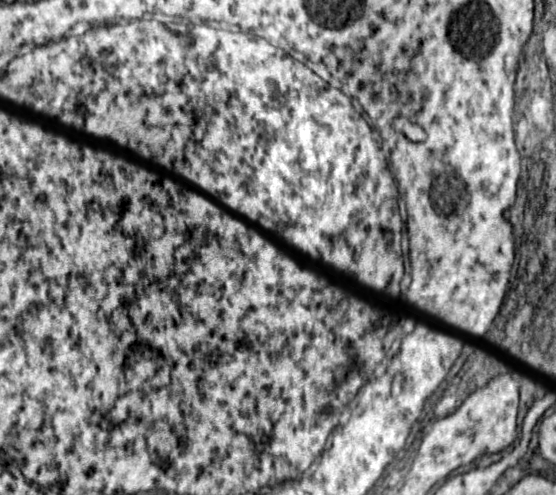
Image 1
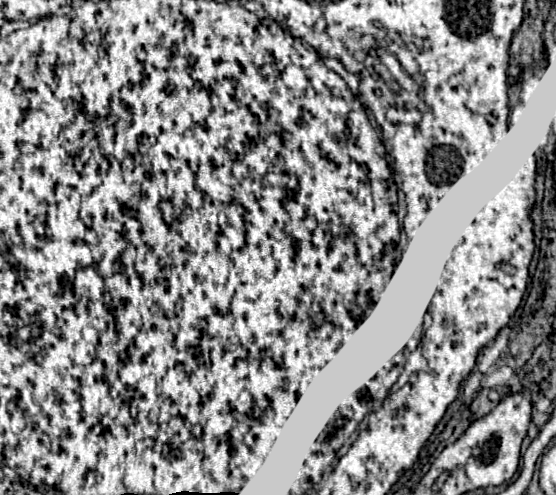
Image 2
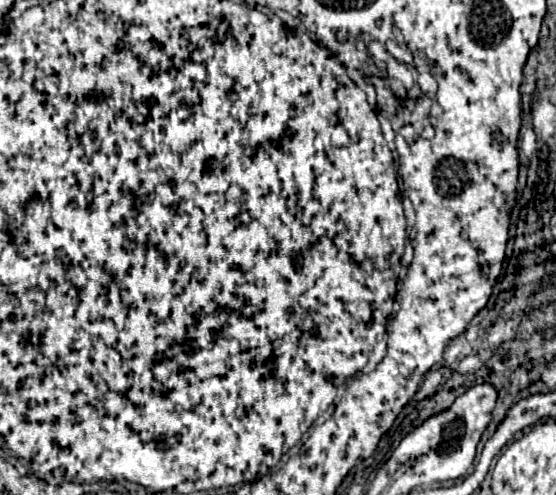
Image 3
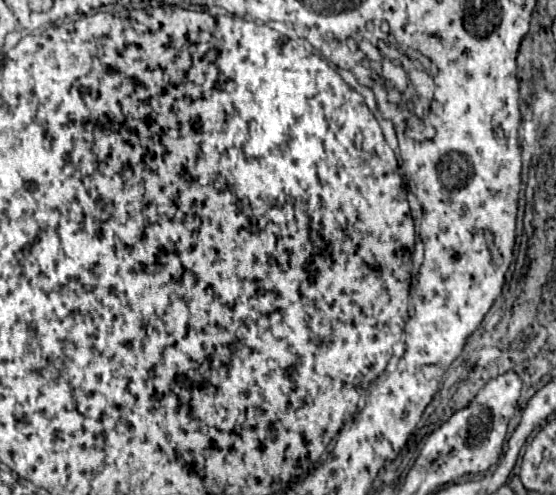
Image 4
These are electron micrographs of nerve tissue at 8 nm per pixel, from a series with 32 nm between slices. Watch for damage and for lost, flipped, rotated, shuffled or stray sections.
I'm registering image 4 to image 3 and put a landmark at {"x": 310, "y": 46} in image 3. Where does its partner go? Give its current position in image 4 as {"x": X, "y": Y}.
{"x": 303, "y": 53}

